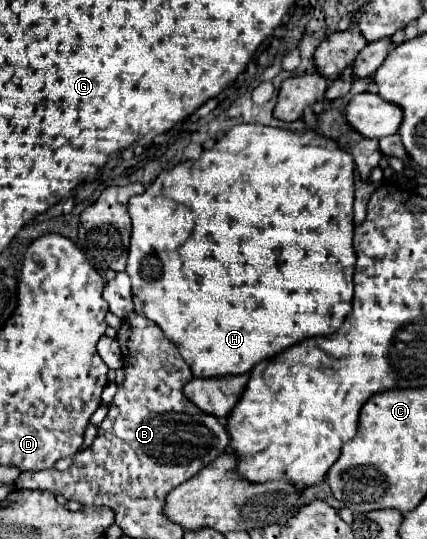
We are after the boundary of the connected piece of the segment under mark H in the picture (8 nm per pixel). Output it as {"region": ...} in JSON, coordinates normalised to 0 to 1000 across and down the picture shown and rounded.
{"region":[[[557,230],[539,237],[529,252],[492,278],[478,278],[459,301],[436,297],[398,315],[375,319],[375,327],[337,353],[337,360],[304,367],[300,393],[309,404],[309,445],[295,505],[309,519],[314,575],[361,594],[384,612],[384,620],[417,642],[422,660],[436,668],[459,701],[576,694],[604,672],[646,660],[703,631],[782,620],[824,579],[824,508],[834,486],[834,468],[824,456],[824,378],[829,297],[820,297],[820,282],[801,282],[782,260],[763,260],[759,252],[745,252],[745,245],[726,241],[689,245],[614,230]]]}

